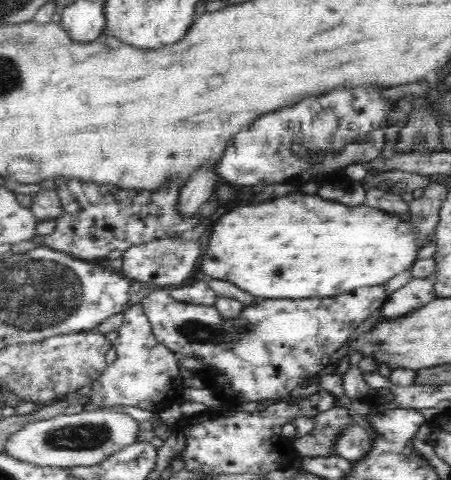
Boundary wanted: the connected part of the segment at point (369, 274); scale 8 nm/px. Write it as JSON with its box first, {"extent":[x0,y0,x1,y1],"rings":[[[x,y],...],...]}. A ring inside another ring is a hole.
{"extent":[202,189,420,301],"rings":[[[312,189],[300,196],[292,194],[264,204],[238,206],[224,213],[212,226],[208,248],[202,260],[202,274],[212,280],[226,280],[230,285],[258,297],[281,301],[292,298],[328,298],[360,286],[383,285],[390,278],[413,266],[420,248],[410,233],[410,225],[394,215],[362,206],[348,208],[344,204],[326,202]]]}

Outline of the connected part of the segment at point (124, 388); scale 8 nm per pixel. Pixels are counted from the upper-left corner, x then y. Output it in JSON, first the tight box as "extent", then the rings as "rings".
{"extent":[87,303,182,410],"rings":[[[139,303],[128,308],[124,318],[122,326],[117,330],[118,337],[112,342],[117,352],[117,359],[111,365],[107,365],[102,376],[87,388],[91,393],[91,402],[98,407],[121,405],[143,410],[158,404],[168,404],[173,391],[182,387],[177,354],[156,340]]]}

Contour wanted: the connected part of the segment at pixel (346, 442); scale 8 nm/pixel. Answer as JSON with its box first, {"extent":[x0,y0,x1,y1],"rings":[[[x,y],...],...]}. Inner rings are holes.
{"extent":[333,426,376,464],"rings":[[[356,426],[356,428],[346,430],[344,436],[340,436],[333,452],[341,458],[346,458],[346,460],[356,464],[368,458],[376,439],[374,434],[368,434],[364,428]]]}

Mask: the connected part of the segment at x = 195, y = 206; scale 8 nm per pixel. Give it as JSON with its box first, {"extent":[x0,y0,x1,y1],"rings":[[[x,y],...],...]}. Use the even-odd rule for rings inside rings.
{"extent":[176,169,217,219],"rings":[[[200,169],[194,173],[179,190],[176,213],[182,219],[193,219],[198,216],[202,205],[213,198],[217,178],[217,173],[212,169]]]}

